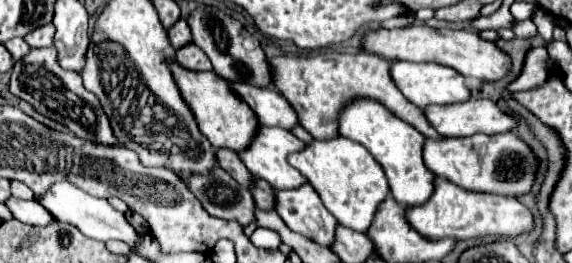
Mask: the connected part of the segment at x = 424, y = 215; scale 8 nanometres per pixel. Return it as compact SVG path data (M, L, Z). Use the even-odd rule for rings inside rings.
M436 179L434 185L436 185L436 191L424 205L406 209L408 223L412 223L412 227L428 239L490 237L494 241L502 241L502 239L516 239L518 235L532 233L534 229L532 211L514 197L502 197L502 195L492 195L492 193L472 193L444 179Z

